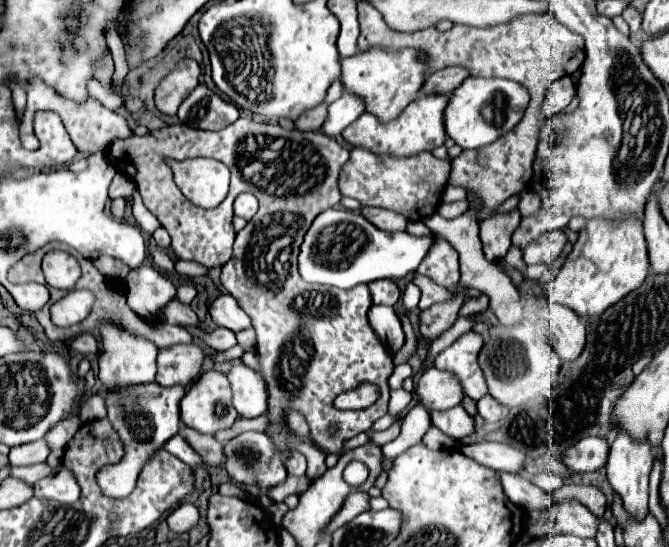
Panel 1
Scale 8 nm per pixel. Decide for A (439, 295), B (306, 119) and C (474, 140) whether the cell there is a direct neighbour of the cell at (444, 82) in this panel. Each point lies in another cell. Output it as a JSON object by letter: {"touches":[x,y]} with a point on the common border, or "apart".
{"A":"apart","B":"apart","C":{"touches":[459,84]}}

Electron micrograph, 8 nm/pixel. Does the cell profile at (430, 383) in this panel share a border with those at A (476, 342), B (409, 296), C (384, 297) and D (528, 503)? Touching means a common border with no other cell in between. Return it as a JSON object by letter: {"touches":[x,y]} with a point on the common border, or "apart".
{"A":{"touches":[455,375]},"B":"apart","C":"apart","D":"apart"}

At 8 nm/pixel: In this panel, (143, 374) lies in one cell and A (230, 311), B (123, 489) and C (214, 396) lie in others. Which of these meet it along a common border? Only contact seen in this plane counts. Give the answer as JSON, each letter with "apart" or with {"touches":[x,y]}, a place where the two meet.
{"A":"apart","B":{"touches":[120,389]},"C":"apart"}

